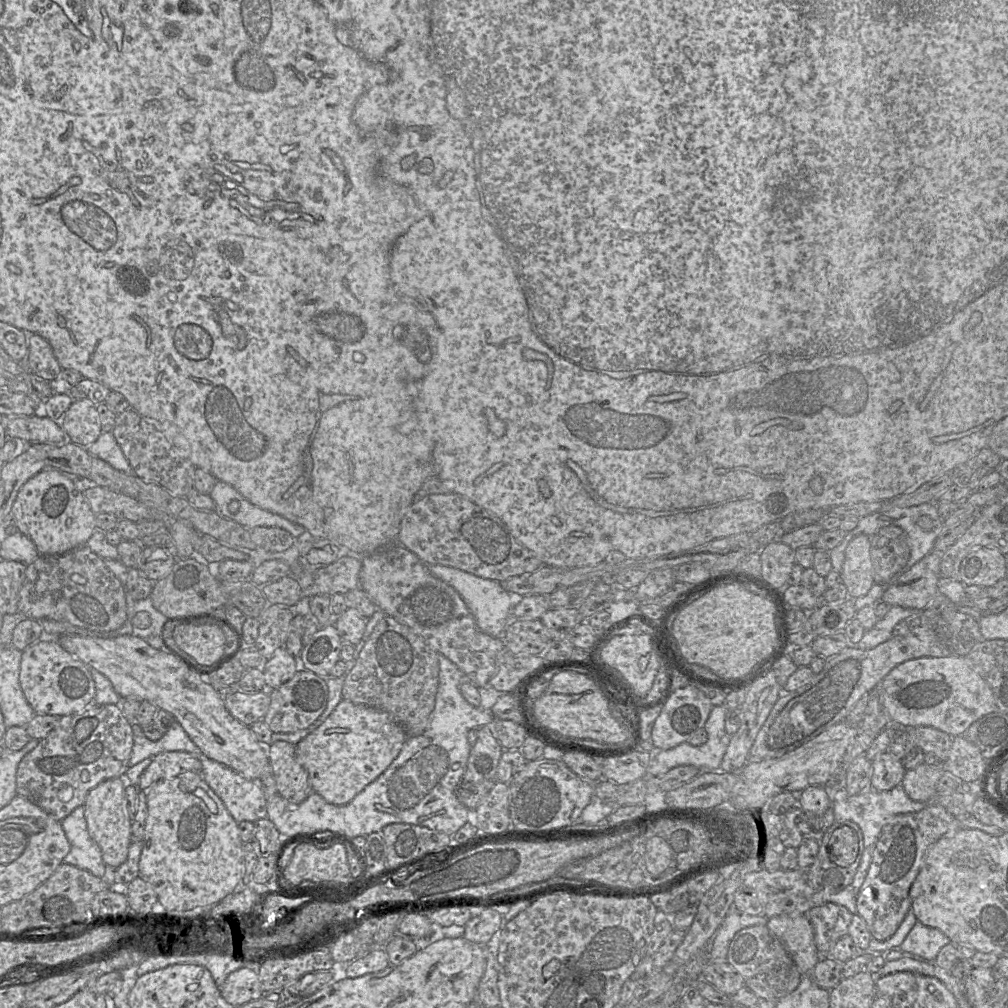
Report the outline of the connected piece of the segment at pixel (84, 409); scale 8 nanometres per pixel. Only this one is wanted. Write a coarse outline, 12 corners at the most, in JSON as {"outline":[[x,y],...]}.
{"outline":[[73,401],[60,420],[69,442],[88,447],[102,430],[97,405]]}

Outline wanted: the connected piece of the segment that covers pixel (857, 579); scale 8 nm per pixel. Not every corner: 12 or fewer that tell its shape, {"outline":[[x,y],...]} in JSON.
{"outline":[[870,536],[845,550],[840,575],[849,598],[875,583]]}

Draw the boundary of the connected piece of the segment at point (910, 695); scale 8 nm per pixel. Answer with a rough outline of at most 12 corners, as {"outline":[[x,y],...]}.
{"outline":[[966,656],[921,657],[880,682],[891,724],[962,735],[997,711]]}

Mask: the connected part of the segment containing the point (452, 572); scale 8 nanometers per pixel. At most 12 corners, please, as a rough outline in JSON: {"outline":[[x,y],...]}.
{"outline":[[428,566],[482,632],[503,640],[516,598],[500,582]]}

